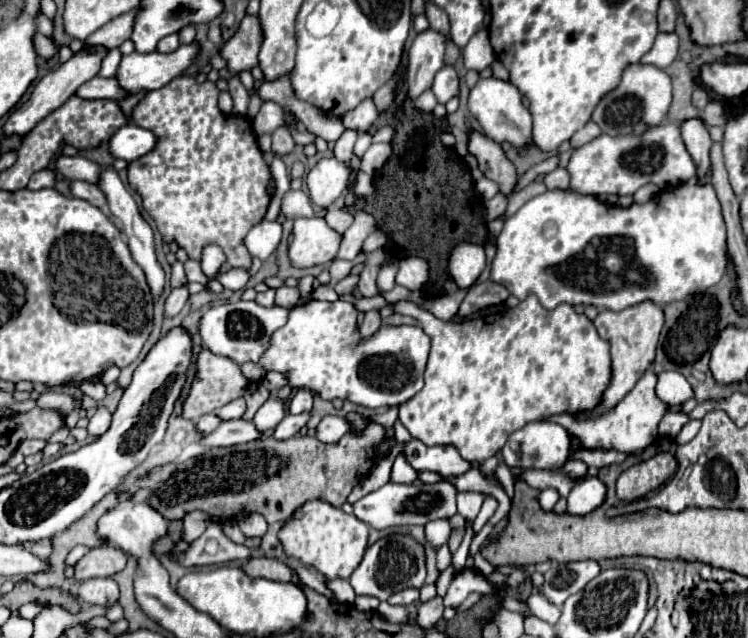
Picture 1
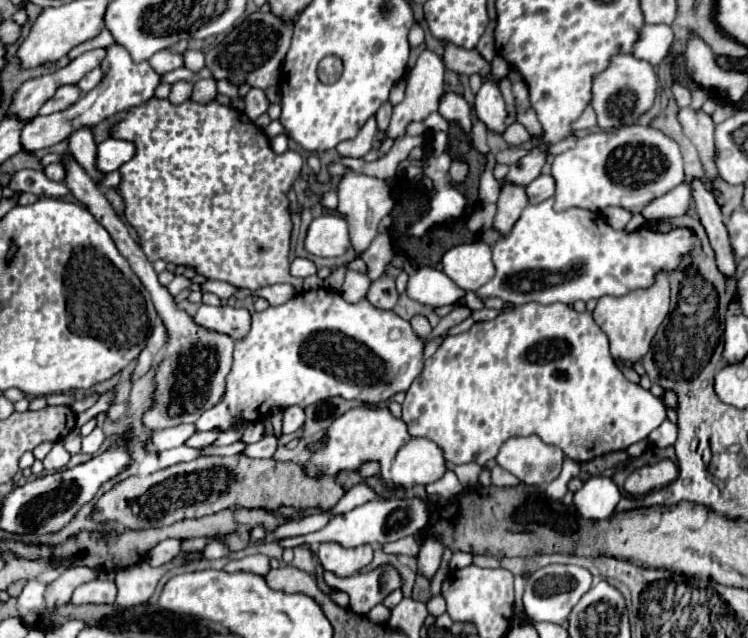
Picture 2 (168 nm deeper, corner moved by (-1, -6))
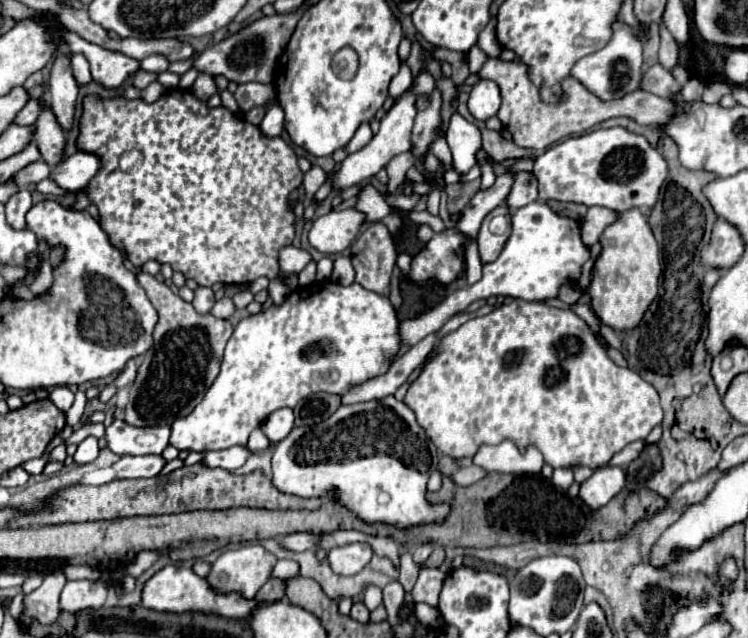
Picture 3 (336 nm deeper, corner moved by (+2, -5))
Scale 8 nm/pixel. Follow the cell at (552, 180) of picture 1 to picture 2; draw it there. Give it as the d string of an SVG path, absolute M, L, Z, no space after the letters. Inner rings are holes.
M540 174L536 180L532 180L526 186L526 194L528 194L530 204L538 204L538 202L544 202L546 198L550 198L554 194L554 180L552 180L552 176Z

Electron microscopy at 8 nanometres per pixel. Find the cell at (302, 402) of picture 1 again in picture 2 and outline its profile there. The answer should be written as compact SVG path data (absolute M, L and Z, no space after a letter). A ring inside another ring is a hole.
M290 406L282 412L282 434L292 434L304 424L304 410L298 406Z

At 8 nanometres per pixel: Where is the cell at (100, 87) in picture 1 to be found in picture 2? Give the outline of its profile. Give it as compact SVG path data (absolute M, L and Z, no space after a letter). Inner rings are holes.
M60 86L60 88L56 90L56 94L40 108L40 114L46 116L46 114L60 112L60 110L72 106L80 96L82 96L82 92L80 92L76 86Z

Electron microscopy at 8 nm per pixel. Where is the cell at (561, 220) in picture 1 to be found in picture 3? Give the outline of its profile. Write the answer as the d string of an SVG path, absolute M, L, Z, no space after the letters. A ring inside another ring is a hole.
M533 201L513 213L513 231L505 243L501 255L483 265L481 281L469 285L467 289L451 291L439 305L425 311L415 319L401 323L401 341L403 345L415 345L429 333L441 329L441 325L455 313L465 311L473 301L487 297L519 297L525 301L549 301L559 295L559 289L565 283L579 283L581 267L591 259L591 249L581 239L581 223L559 215L551 205L543 201Z

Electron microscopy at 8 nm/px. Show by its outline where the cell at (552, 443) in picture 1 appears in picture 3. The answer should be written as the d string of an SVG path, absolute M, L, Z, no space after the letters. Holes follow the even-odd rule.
M505 439L499 445L481 447L473 463L495 473L511 473L511 475L539 475L545 461L537 447L527 445L525 451L517 447L515 441Z

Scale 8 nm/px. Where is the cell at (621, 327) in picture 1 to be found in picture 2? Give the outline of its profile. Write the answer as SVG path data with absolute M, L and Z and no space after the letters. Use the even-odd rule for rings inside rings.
M660 272L656 276L656 284L652 288L628 292L628 296L602 296L598 298L594 310L594 322L602 328L602 332L610 340L610 352L614 360L624 360L628 366L648 352L652 336L656 334L662 320L670 314L670 284L668 276Z

